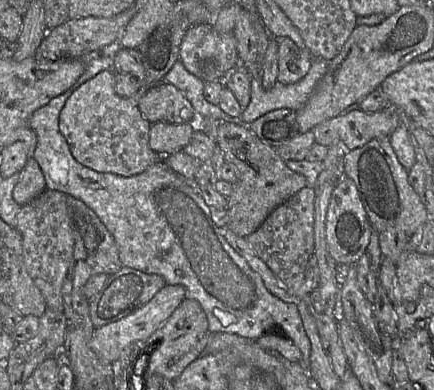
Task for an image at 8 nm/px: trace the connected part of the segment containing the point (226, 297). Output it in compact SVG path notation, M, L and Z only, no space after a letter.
M68 90L51 99L34 112L29 121L30 128L37 135L32 158L44 174L46 189L58 190L80 199L95 212L114 237L122 266L161 275L167 284L183 285L186 297L198 301L205 312L210 333L229 333L248 340L256 340L264 335L289 339L301 351L302 358L298 363L309 372L311 343L297 305L286 303L271 294L260 275L227 242L226 228L213 221L211 207L204 201L196 179L188 180L176 173L163 157L147 170L130 177L97 172L74 158L59 129L59 115L71 92Z

